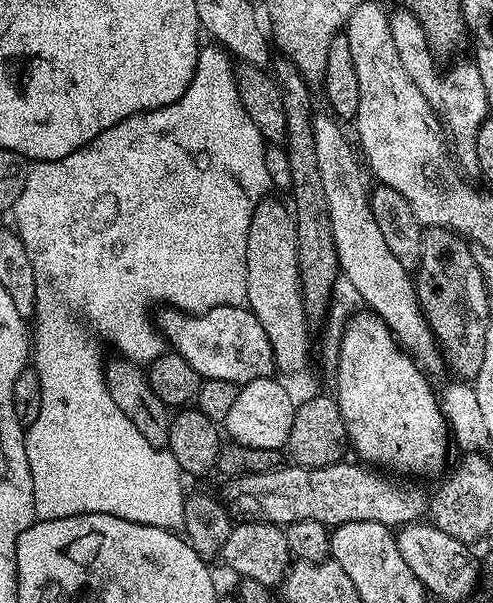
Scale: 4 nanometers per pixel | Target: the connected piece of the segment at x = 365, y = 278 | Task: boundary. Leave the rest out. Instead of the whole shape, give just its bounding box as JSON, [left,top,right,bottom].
[311,112,444,374]

